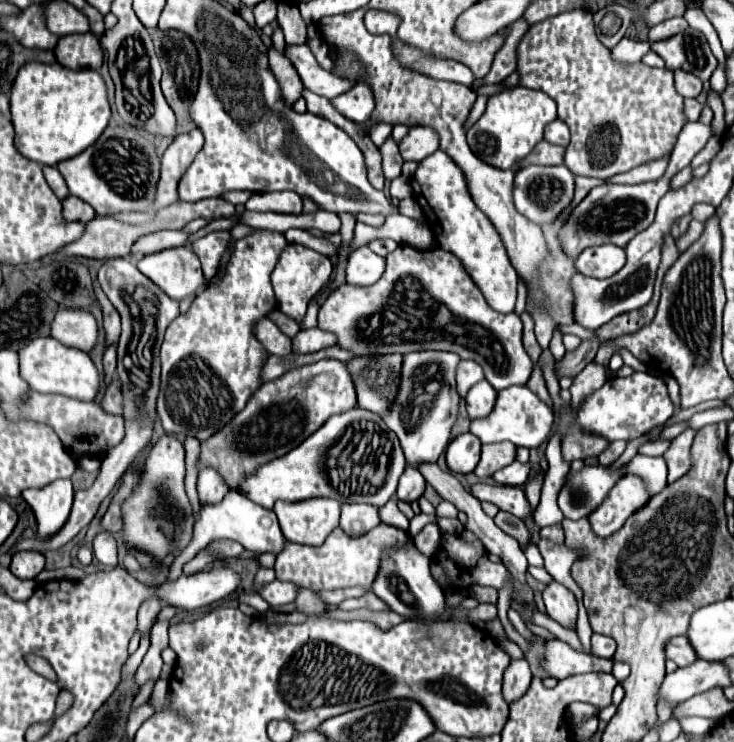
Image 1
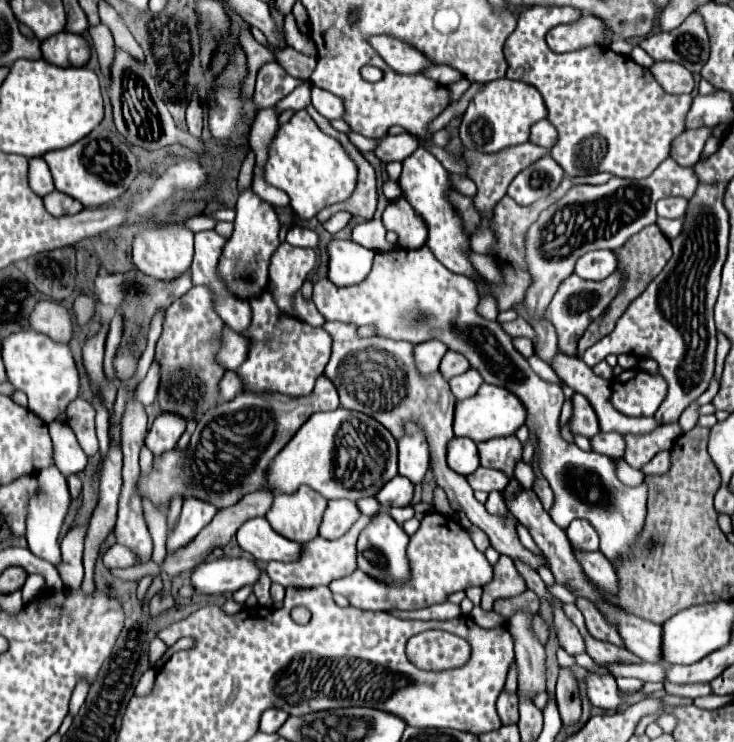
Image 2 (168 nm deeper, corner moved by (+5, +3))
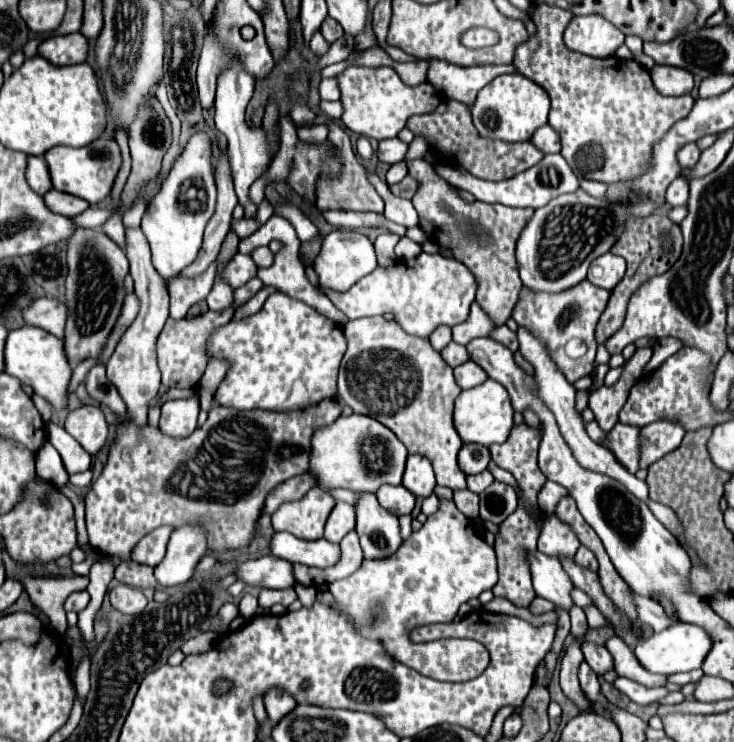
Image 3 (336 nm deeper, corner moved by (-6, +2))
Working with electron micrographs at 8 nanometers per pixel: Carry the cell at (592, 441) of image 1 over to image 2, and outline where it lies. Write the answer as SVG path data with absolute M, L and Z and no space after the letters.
M574 394L572 396L572 404L574 404L574 414L572 414L572 422L570 422L570 430L578 432L582 436L594 436L600 432L598 428L598 420L596 420L596 412L592 410L592 406L588 404L586 396L582 394Z

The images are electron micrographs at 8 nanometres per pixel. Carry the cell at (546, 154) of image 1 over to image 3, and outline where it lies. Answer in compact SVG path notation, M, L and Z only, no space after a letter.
M445 99L439 109L431 115L415 115L407 121L407 127L415 135L425 135L429 139L431 149L449 163L465 167L471 175L485 179L485 181L503 181L511 179L517 173L523 173L525 169L533 167L543 159L543 151L539 151L531 141L527 143L505 143L505 141L487 141L479 137L471 113L465 105L459 105L459 101Z

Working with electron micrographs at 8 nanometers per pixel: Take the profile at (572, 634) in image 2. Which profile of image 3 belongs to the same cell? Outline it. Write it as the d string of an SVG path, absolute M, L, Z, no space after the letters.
M583 639L583 641L581 641L581 651L583 651L583 655L585 655L585 661L589 663L589 667L591 667L597 675L601 675L601 673L605 673L607 669L613 667L613 657L611 657L609 651L605 649L605 645L595 645L595 643Z

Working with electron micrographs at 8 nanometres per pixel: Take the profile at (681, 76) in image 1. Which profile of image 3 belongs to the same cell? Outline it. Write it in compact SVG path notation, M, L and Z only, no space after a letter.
M655 65L651 69L653 83L659 93L663 95L685 95L693 89L693 75L687 69L681 67L667 67L667 65Z

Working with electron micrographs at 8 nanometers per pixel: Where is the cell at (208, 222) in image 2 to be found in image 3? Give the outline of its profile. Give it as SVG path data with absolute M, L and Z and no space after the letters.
M239 219L239 221L231 221L231 231L235 231L237 233L237 237L241 237L241 233L253 233L253 231L257 231L259 227L257 227L257 221L255 219Z

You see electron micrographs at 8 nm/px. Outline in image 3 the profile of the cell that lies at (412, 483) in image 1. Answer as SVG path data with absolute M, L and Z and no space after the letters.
M383 485L383 489L379 489L379 493L375 493L381 507L395 513L395 515L407 515L413 511L415 507L415 495L405 489L403 485L393 487L393 485Z

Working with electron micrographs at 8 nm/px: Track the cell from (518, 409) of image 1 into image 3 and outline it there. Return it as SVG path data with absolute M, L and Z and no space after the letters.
M487 379L483 385L469 389L469 391L461 391L461 395L455 401L455 429L459 433L459 437L463 439L463 443L479 443L479 445L493 445L493 443L503 443L507 441L511 429L515 427L513 423L513 405L511 405L511 397L507 393L507 389L503 385L499 385L493 379Z

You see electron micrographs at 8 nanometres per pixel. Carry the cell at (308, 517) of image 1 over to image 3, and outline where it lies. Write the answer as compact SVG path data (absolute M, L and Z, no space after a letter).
M315 485L299 501L285 503L273 513L273 529L289 531L301 539L321 539L333 507L335 499L325 489Z

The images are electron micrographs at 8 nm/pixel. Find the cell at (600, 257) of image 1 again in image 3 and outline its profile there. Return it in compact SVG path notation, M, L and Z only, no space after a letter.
M605 253L603 257L597 257L591 263L591 269L587 273L587 279L605 289L613 289L625 275L625 261L623 257L617 257L613 253Z

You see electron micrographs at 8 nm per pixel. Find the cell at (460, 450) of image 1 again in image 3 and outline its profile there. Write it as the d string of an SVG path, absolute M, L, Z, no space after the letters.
M465 443L459 451L459 467L463 469L465 475L477 475L477 473L485 471L489 461L491 461L489 449L483 445Z

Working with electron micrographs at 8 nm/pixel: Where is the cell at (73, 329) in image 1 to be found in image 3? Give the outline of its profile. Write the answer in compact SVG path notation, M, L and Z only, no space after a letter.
M41 297L23 311L23 319L27 321L27 325L45 329L55 337L63 339L65 323L67 323L67 305L57 299Z

